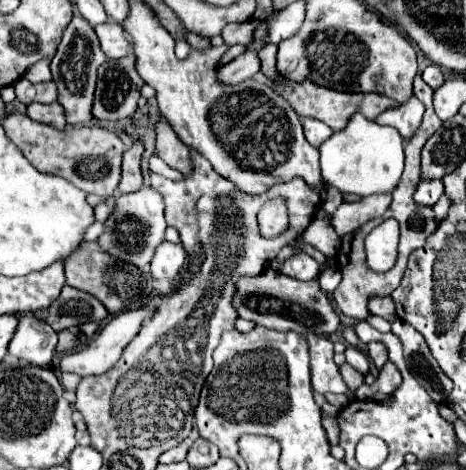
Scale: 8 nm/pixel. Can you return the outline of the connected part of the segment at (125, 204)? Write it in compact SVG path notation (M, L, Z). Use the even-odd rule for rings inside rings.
M142 187L136 193L122 195L116 199L116 211L104 223L104 235L100 237L100 247L108 251L112 257L144 267L152 261L152 255L160 241L164 241L164 199L152 187Z

